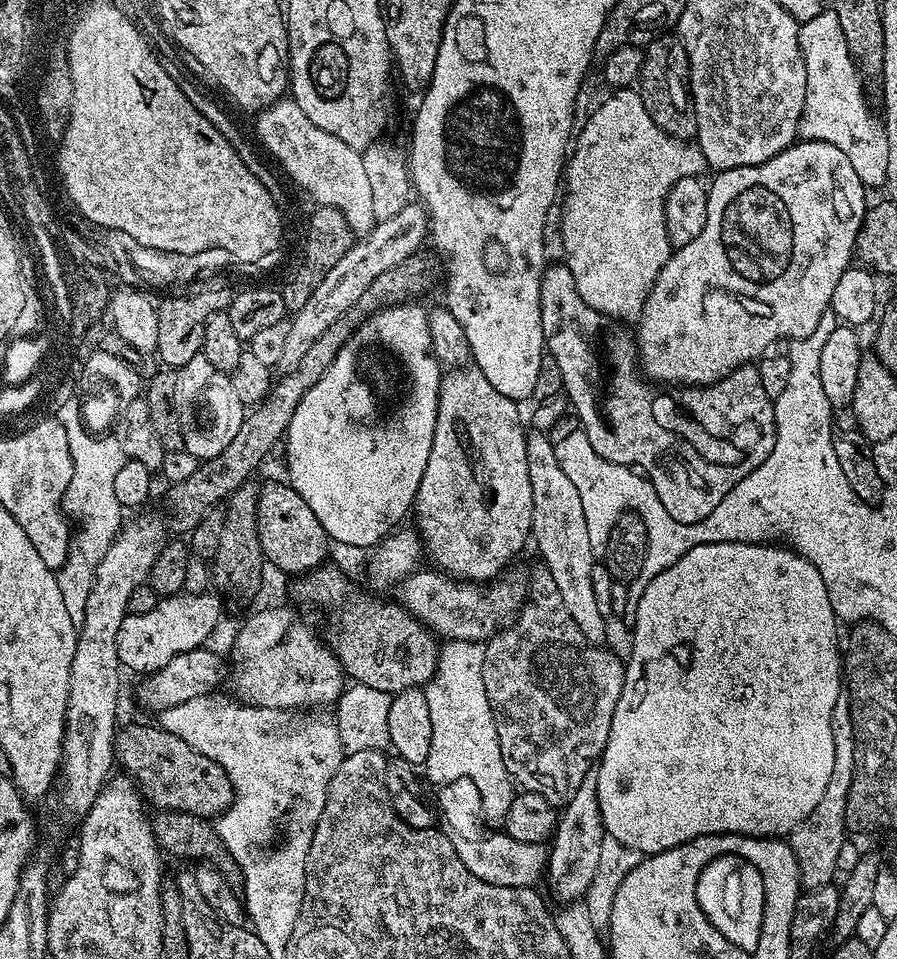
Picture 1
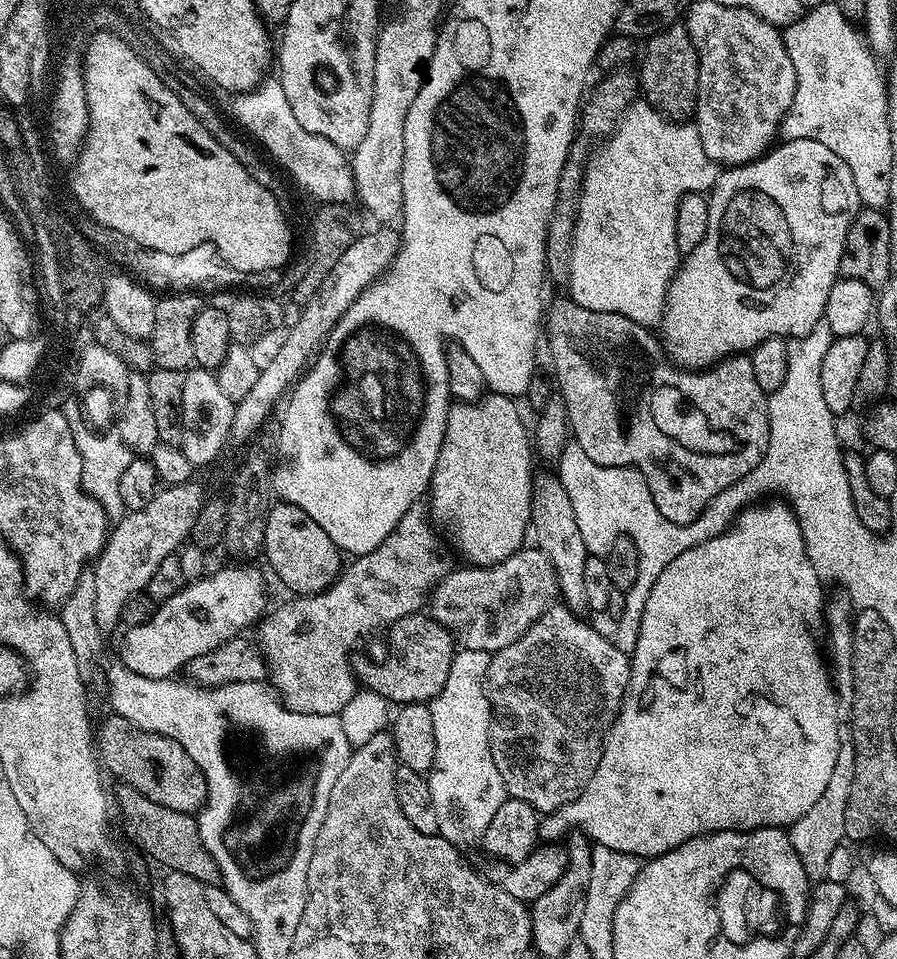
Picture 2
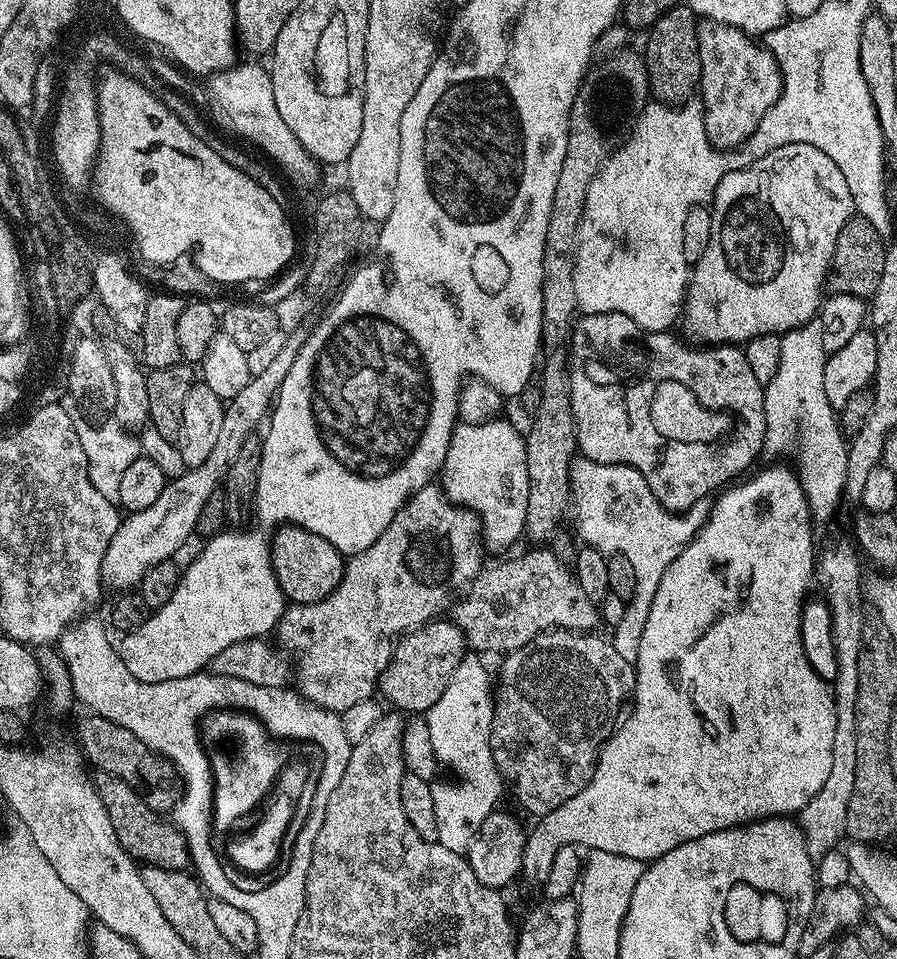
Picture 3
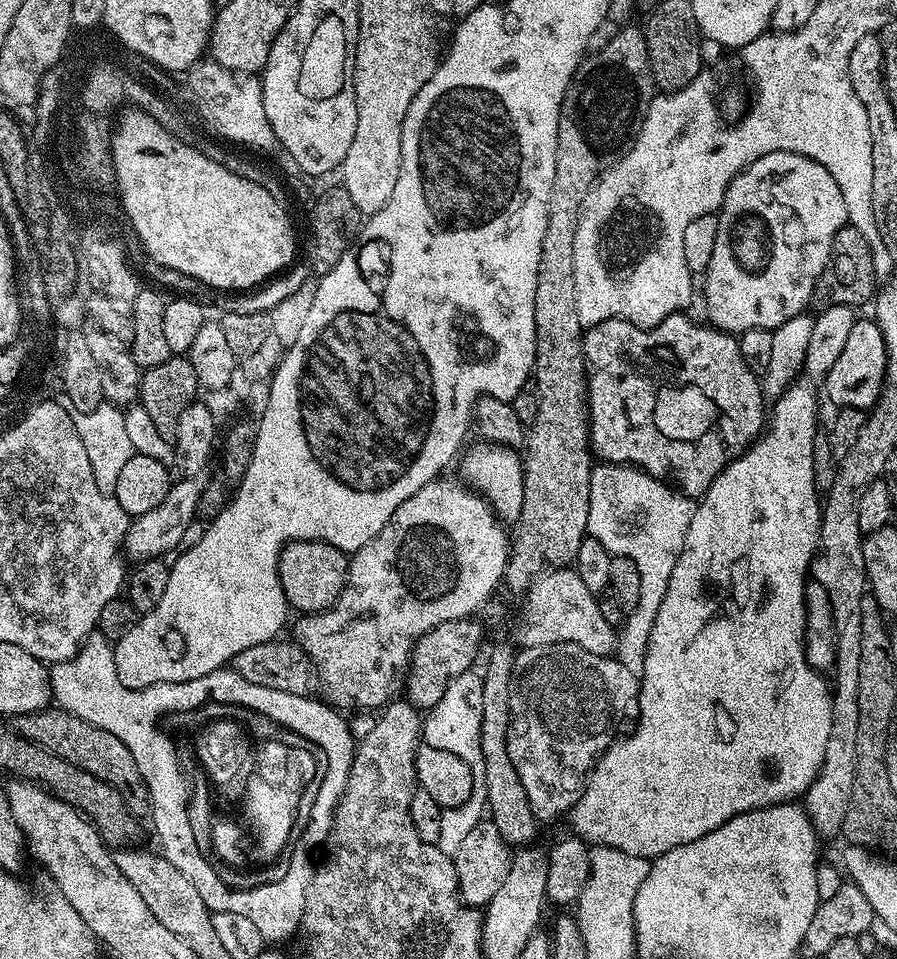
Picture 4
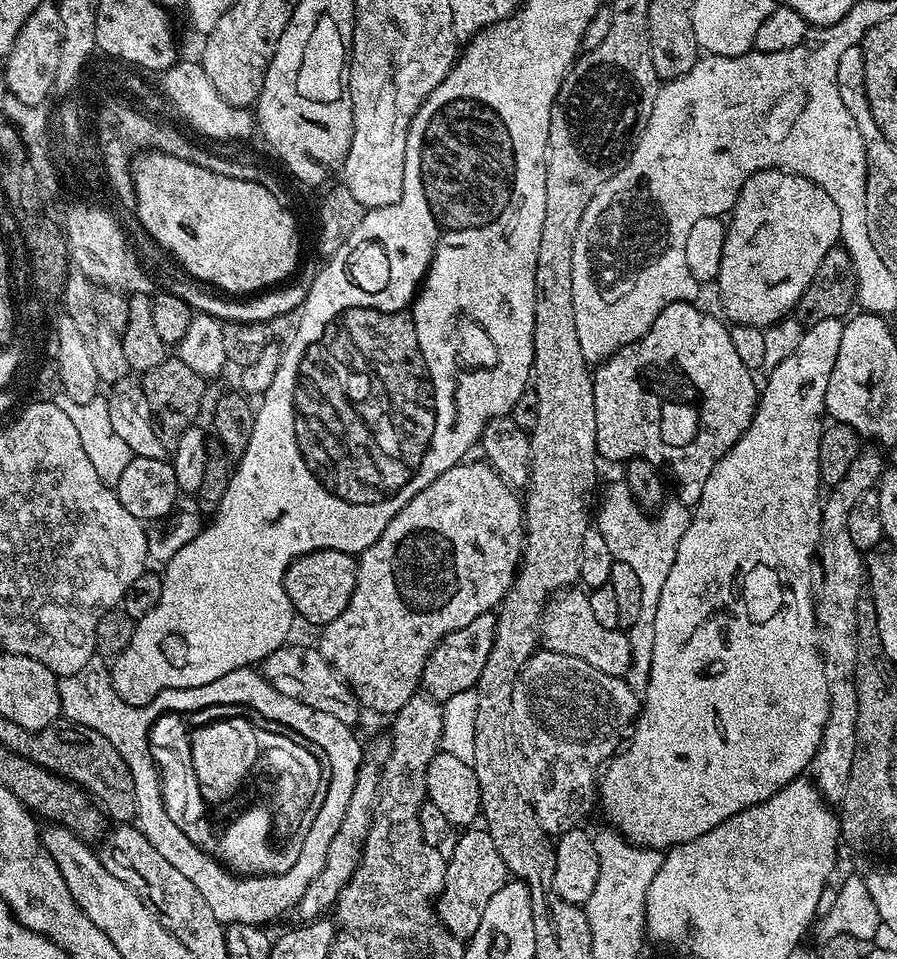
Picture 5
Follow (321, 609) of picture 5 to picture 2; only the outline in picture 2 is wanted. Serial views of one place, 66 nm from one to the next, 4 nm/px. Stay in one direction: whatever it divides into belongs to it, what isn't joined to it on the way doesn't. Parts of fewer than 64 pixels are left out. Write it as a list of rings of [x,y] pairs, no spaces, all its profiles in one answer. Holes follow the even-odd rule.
[[[276,502],[268,509],[268,521],[264,531],[263,559],[268,559],[276,576],[289,588],[289,593],[297,596],[317,596],[336,582],[342,571],[341,549],[335,542],[302,510],[293,504]]]

